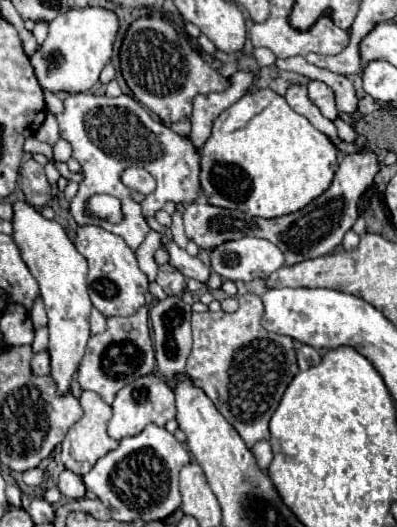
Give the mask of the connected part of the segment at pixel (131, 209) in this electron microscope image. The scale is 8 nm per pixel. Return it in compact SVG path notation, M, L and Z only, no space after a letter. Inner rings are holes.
M69 93L65 103L65 111L57 115L59 135L61 139L69 141L73 147L73 157L81 163L85 179L80 182L77 195L71 201L71 215L79 225L101 225L103 229L121 235L125 243L137 251L143 243L145 235L149 233L147 219L143 215L141 203L133 199L133 191L123 185L121 175L129 167L143 167L147 169L157 181L179 181L181 185L181 203L191 203L199 191L199 153L191 145L187 137L179 137L161 121L155 121L147 107L135 101L129 95L107 97L107 95L93 95L93 93ZM107 193L121 201L123 219L119 223L107 223L103 219L91 217L87 213L87 201L91 195Z

